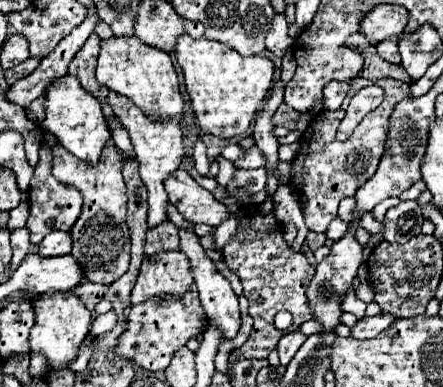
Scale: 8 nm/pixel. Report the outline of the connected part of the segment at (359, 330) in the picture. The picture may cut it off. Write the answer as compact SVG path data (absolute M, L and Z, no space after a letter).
M383 313L375 315L375 317L363 317L351 329L351 337L355 337L355 339L373 339L375 335L383 333L393 321L397 321L395 315L383 315Z

